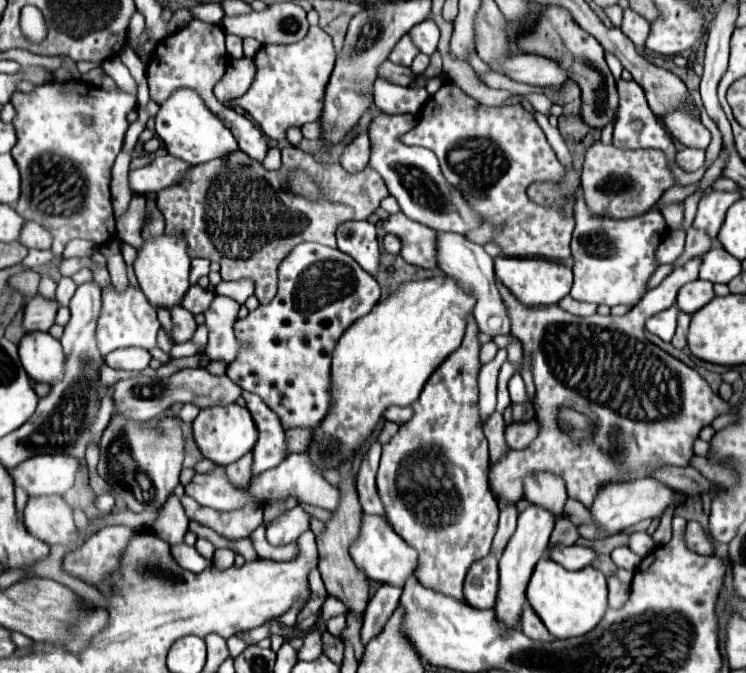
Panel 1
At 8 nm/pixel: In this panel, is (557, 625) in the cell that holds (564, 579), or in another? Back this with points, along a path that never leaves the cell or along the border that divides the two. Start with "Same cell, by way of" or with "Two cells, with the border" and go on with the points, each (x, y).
Same cell, by way of (561, 626)

